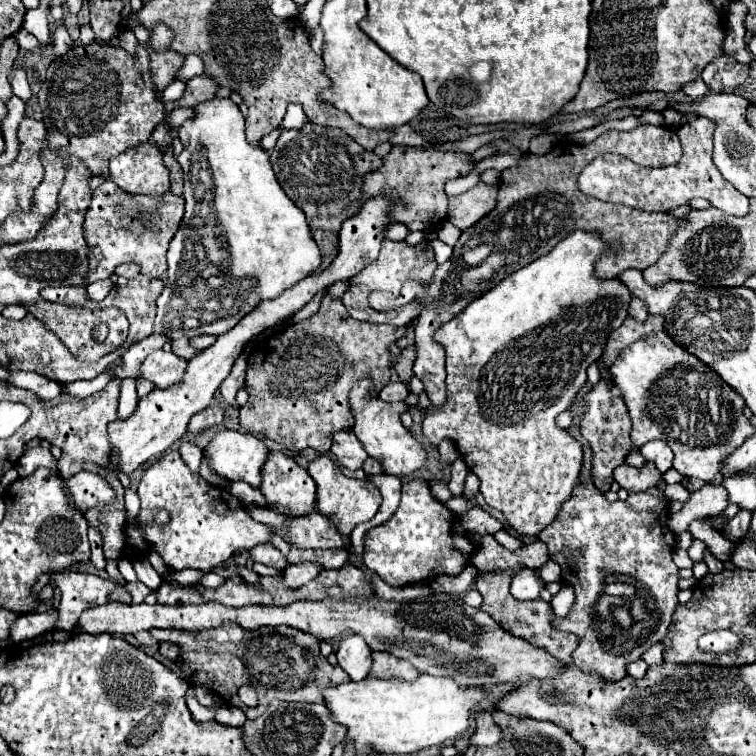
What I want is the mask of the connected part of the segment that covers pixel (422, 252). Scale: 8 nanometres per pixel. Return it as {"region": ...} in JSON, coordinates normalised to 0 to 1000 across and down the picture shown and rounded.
{"region":[[[505,317],[505,331],[497,341],[497,347],[492,347],[489,352],[484,352],[481,357],[476,357],[468,368],[463,368],[463,376],[460,376],[460,384],[455,386],[452,392],[452,402],[458,405],[458,410],[471,421],[471,423],[487,423],[487,426],[511,426],[511,429],[519,429],[519,431],[537,431],[542,423],[553,421],[558,405],[553,399],[542,399],[537,405],[529,405],[524,410],[516,410],[516,413],[497,413],[487,405],[487,392],[489,386],[495,384],[516,384],[516,386],[524,386],[532,381],[532,376],[540,370],[540,368],[550,368],[550,370],[558,370],[558,373],[569,373],[574,357],[577,357],[577,344],[574,344],[574,333],[569,328],[566,320],[556,323],[556,325],[542,325],[537,320],[519,320],[519,317]]]}

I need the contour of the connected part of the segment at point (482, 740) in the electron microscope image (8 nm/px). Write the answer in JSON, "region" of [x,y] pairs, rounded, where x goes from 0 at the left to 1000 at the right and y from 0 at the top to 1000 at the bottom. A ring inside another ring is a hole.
{"region":[[[635,942],[630,947],[630,966],[622,976],[624,987],[656,987],[664,976],[664,966],[653,958],[648,942]]]}

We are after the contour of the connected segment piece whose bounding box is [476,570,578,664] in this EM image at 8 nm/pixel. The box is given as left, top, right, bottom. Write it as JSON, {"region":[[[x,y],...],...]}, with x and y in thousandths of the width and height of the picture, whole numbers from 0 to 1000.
{"region":[[[664,754],[664,757],[643,757],[643,759],[635,757],[632,765],[630,765],[630,778],[640,791],[635,807],[648,812],[675,839],[680,839],[685,844],[693,844],[693,847],[704,849],[706,854],[722,857],[725,862],[733,862],[733,868],[738,868],[738,873],[746,873],[746,876],[757,878],[754,865],[765,854],[765,844],[759,839],[743,836],[743,833],[730,828],[733,810],[730,810],[730,802],[725,796],[720,796],[720,794],[698,794],[698,796],[683,794],[675,786],[675,770],[677,770],[677,762],[669,754]]]}

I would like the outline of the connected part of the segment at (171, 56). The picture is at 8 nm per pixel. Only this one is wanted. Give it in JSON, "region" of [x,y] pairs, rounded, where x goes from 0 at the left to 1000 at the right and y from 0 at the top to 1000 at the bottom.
{"region":[[[201,69],[201,98],[204,98],[204,108],[209,111],[206,119],[209,119],[209,127],[214,124],[214,119],[233,103],[235,93],[241,90],[243,85],[243,74],[235,71],[235,69]]]}

